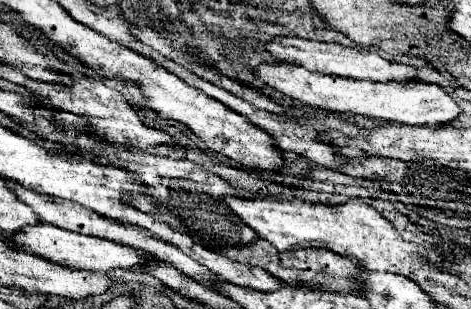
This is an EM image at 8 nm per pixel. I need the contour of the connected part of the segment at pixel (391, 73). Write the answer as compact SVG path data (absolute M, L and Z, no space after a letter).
M280 36L280 38L274 38L266 46L266 50L272 52L274 58L280 62L300 64L312 72L324 72L324 74L334 74L334 76L342 76L342 78L376 80L376 82L410 82L410 80L418 78L418 70L414 66L390 62L374 52L362 52L358 48L346 48L340 44L326 44L326 42L314 42L314 40L304 40L304 38Z

